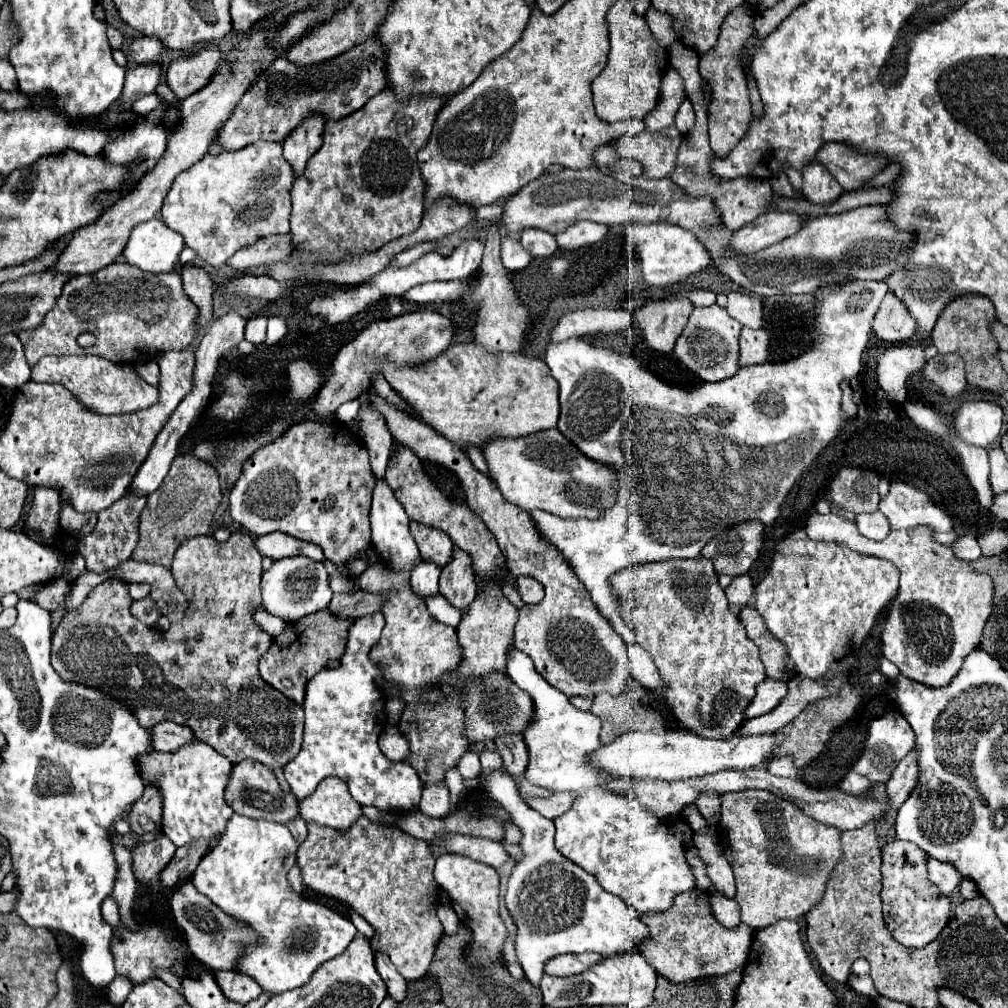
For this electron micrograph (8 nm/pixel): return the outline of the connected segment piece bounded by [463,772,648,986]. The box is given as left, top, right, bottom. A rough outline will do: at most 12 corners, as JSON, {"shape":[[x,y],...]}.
{"shape":[[508,772],[463,779],[510,812],[524,860],[508,880],[532,986],[558,954],[648,940],[636,910],[556,850],[552,820]]}

